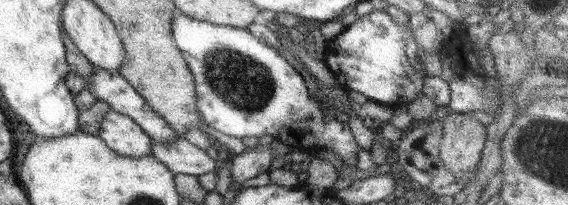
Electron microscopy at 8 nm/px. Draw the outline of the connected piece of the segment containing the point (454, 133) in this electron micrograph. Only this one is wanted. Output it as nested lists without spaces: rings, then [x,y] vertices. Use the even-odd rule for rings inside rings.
[[[455,113],[442,122],[440,159],[455,175],[476,170],[482,157],[487,129],[467,113]]]

